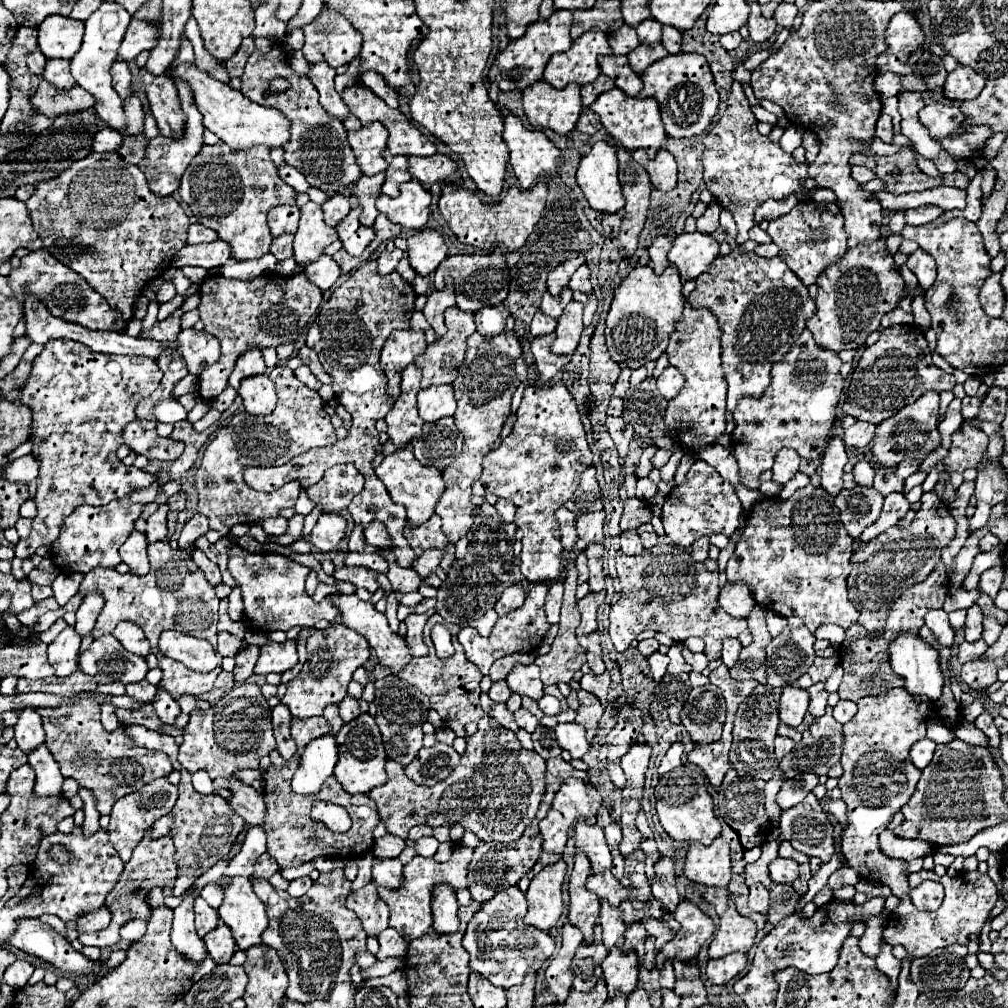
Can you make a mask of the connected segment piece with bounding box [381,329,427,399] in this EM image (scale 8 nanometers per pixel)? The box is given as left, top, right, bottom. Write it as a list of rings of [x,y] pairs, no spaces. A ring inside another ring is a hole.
[[[393,331],[381,351],[381,367],[387,375],[387,393],[391,399],[399,397],[399,385],[401,385],[401,373],[407,365],[413,365],[419,355],[427,349],[423,331]]]

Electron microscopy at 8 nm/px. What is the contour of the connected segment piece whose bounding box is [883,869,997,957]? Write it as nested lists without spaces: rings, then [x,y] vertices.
[[[921,869],[917,873],[911,873],[909,875],[909,885],[911,887],[917,887],[925,879],[939,881],[945,887],[945,899],[943,899],[943,903],[937,911],[925,913],[925,911],[915,909],[909,895],[901,897],[901,903],[899,903],[897,911],[889,915],[887,927],[883,931],[885,941],[891,943],[891,945],[903,945],[911,957],[923,957],[923,955],[931,953],[933,949],[947,947],[947,945],[953,945],[953,943],[967,945],[969,935],[971,933],[975,933],[975,935],[981,933],[989,911],[995,907],[997,887],[987,875],[979,875],[977,871],[965,873],[965,875],[967,875],[967,879],[965,877],[949,877],[949,875],[939,877],[933,871],[925,871],[925,869]]]

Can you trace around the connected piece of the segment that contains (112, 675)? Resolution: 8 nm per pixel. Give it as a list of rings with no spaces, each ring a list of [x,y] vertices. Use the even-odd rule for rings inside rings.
[[[103,635],[99,639],[95,639],[91,643],[91,647],[79,657],[79,669],[91,677],[95,677],[97,683],[137,683],[137,681],[143,681],[149,667],[147,667],[147,661],[141,657],[141,655],[131,655],[113,635]]]

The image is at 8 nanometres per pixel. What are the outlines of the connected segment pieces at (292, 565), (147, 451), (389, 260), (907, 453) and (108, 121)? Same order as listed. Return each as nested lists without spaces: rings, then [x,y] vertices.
[[[243,547],[229,551],[229,573],[243,591],[243,621],[249,631],[271,633],[271,631],[289,631],[291,627],[313,627],[317,621],[325,619],[335,621],[339,609],[333,605],[333,599],[339,593],[325,597],[315,603],[311,595],[305,593],[305,577],[309,567],[299,565],[297,561],[275,555],[275,553],[249,553]]]
[[[131,421],[125,431],[123,431],[123,441],[125,445],[139,453],[145,455],[149,461],[161,459],[161,461],[175,461],[183,453],[183,443],[171,439],[171,437],[161,437],[155,431],[155,423],[151,421]]]
[[[401,249],[383,251],[383,253],[379,255],[379,259],[377,259],[377,263],[379,263],[379,269],[377,269],[377,271],[379,271],[381,275],[387,275],[387,273],[395,271],[397,263],[401,261],[401,257],[403,257],[403,251],[401,251]]]
[[[927,391],[913,405],[903,407],[891,419],[879,423],[875,439],[871,443],[873,457],[885,469],[897,469],[899,463],[907,459],[923,461],[937,447],[941,447],[941,433],[939,433],[939,395],[935,391]]]
[[[103,1],[101,7],[97,11],[93,11],[93,15],[85,21],[83,45],[79,49],[79,55],[75,55],[71,59],[71,73],[73,73],[75,81],[93,95],[95,113],[101,117],[105,127],[115,129],[115,131],[123,131],[123,127],[127,125],[127,119],[125,119],[127,115],[123,115],[123,99],[117,95],[117,91],[111,85],[109,69],[117,57],[117,49],[121,45],[121,39],[129,27],[129,23],[131,23],[131,15],[127,13],[127,9],[123,5]]]

